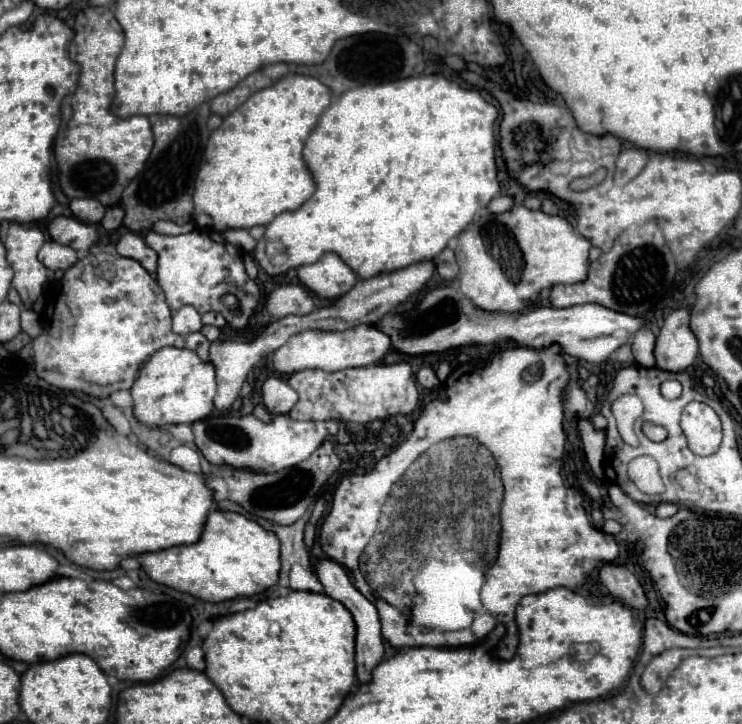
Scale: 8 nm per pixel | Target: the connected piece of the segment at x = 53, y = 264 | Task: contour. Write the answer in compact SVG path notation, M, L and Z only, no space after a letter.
M49 240L39 250L39 260L49 270L67 270L77 262L77 252L69 246L63 246L63 244Z

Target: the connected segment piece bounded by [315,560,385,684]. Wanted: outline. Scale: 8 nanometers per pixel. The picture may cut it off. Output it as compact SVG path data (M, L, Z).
M321 560L315 566L315 572L319 576L319 582L325 588L325 594L331 596L333 600L339 600L355 618L357 624L357 650L355 650L355 662L357 662L357 678L359 684L367 684L371 680L371 672L373 668L381 662L383 654L385 654L385 646L383 646L383 638L381 638L381 624L379 624L379 616L377 616L377 608L353 586L353 582L349 580L345 568L333 560Z

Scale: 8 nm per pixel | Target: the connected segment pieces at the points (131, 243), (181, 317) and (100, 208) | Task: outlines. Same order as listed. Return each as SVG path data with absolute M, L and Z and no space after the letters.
M127 232L121 236L121 240L117 242L117 252L121 256L127 256L127 258L133 258L137 262L143 264L143 268L153 274L155 268L157 268L157 256L155 256L155 250L149 248L145 244L145 240L133 232Z
M183 306L181 310L173 312L173 332L175 334L189 334L201 330L201 316L193 306Z
M75 198L75 200L71 200L69 206L71 206L71 212L87 224L101 222L101 218L105 214L105 206L95 198Z

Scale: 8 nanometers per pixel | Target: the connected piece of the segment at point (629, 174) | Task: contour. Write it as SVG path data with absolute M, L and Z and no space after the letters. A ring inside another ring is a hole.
M627 148L627 150L623 150L619 154L619 158L617 158L615 184L617 186L625 186L629 180L639 176L641 170L645 168L647 160L649 160L647 150L641 150L641 148Z

